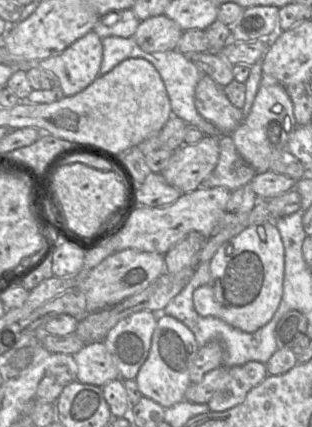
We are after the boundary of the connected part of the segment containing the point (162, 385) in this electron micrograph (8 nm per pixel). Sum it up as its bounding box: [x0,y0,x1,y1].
[135,312,199,409]

